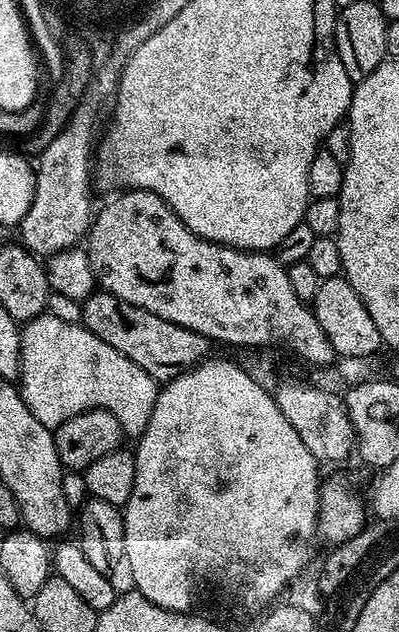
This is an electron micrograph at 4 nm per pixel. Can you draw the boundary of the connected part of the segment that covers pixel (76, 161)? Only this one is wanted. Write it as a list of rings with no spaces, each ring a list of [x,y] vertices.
[[[98,69],[93,76],[97,80],[103,80],[103,84],[95,84],[95,92],[91,92],[91,96],[87,96],[87,104],[83,104],[83,108],[75,108],[73,118],[69,118],[67,125],[61,130],[61,134],[57,138],[53,138],[53,142],[49,142],[49,146],[45,146],[38,153],[39,162],[37,161],[37,167],[35,168],[36,178],[36,193],[33,196],[33,202],[29,212],[25,214],[25,218],[18,224],[17,233],[19,233],[22,247],[26,248],[27,251],[34,253],[40,258],[50,258],[55,256],[58,252],[64,252],[66,248],[76,247],[86,237],[87,233],[91,230],[91,222],[93,219],[93,207],[91,208],[91,180],[93,184],[93,144],[91,148],[91,138],[93,136],[93,124],[95,118],[99,114],[99,107],[103,103],[110,101],[114,97],[115,93],[119,90],[119,84],[111,84],[111,80],[119,80],[119,72],[116,69]]]

